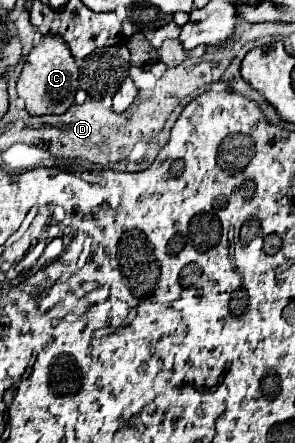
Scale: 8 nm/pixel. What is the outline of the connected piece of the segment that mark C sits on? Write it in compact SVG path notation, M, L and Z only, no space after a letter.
M35 32L35 44L31 52L25 56L23 70L17 78L17 94L25 102L25 110L33 116L63 114L75 100L77 76L77 64L73 54L65 46L65 40L61 40L61 36L55 36L53 32Z

